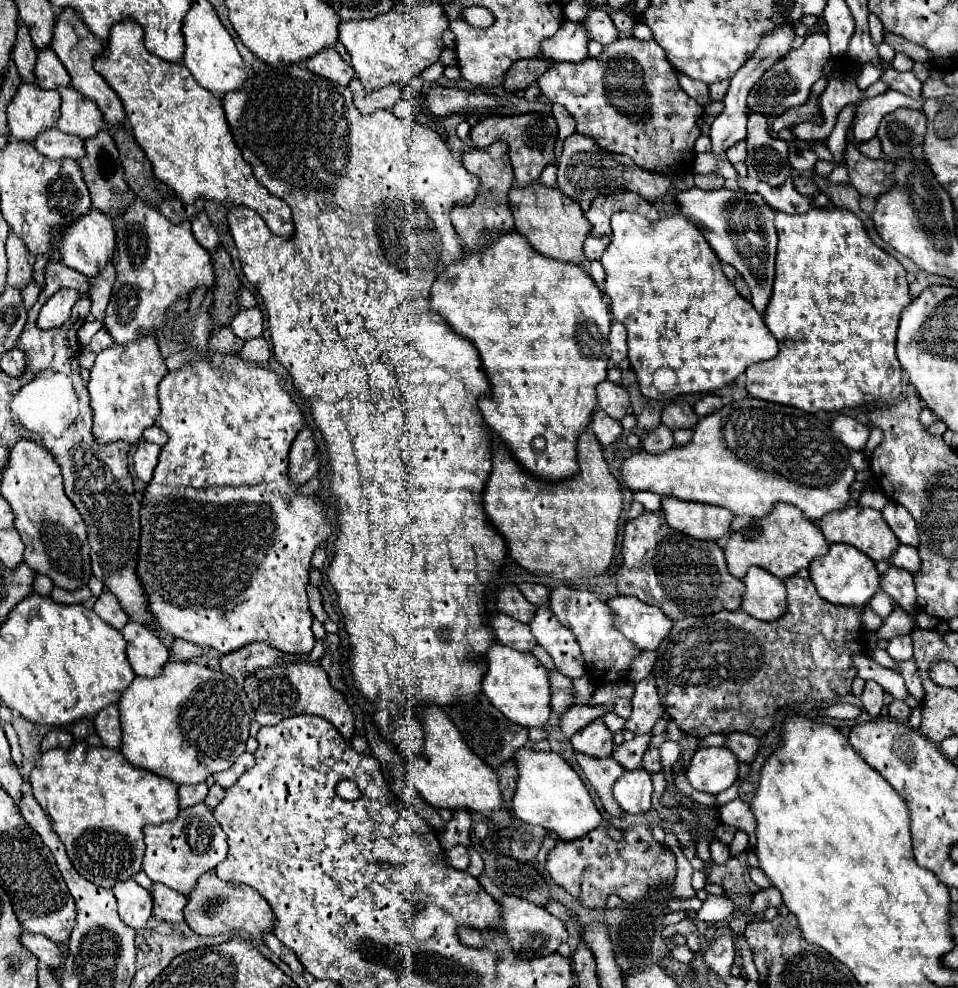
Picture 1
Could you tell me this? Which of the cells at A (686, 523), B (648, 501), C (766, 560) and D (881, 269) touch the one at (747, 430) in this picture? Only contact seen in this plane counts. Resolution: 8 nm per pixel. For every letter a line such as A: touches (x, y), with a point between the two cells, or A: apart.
A: touches (700, 503)
B: touches (649, 491)
C: touches (788, 504)
D: touches (786, 405)

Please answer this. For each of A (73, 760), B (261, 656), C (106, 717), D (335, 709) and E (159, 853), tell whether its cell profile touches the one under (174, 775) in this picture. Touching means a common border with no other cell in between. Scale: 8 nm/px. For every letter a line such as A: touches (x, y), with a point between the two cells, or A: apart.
A: touches (146, 769)
B: touches (233, 678)
C: touches (120, 724)
D: touches (249, 699)
E: apart

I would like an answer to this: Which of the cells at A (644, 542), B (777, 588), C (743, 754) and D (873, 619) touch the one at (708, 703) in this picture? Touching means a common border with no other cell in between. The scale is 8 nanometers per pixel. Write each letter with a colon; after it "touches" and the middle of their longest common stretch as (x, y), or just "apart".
A: touches (707, 615)
B: touches (779, 616)
C: touches (743, 732)
D: touches (860, 617)

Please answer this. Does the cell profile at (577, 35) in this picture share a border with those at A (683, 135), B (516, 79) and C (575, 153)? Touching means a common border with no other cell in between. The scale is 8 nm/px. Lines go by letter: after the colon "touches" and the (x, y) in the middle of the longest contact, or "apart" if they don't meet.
A: touches (569, 62)
B: touches (544, 60)
C: apart

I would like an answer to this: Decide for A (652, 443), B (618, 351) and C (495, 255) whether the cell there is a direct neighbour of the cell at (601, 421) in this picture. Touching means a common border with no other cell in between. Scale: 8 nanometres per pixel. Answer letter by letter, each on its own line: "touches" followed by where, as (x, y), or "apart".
A: apart
B: apart
C: touches (591, 418)

